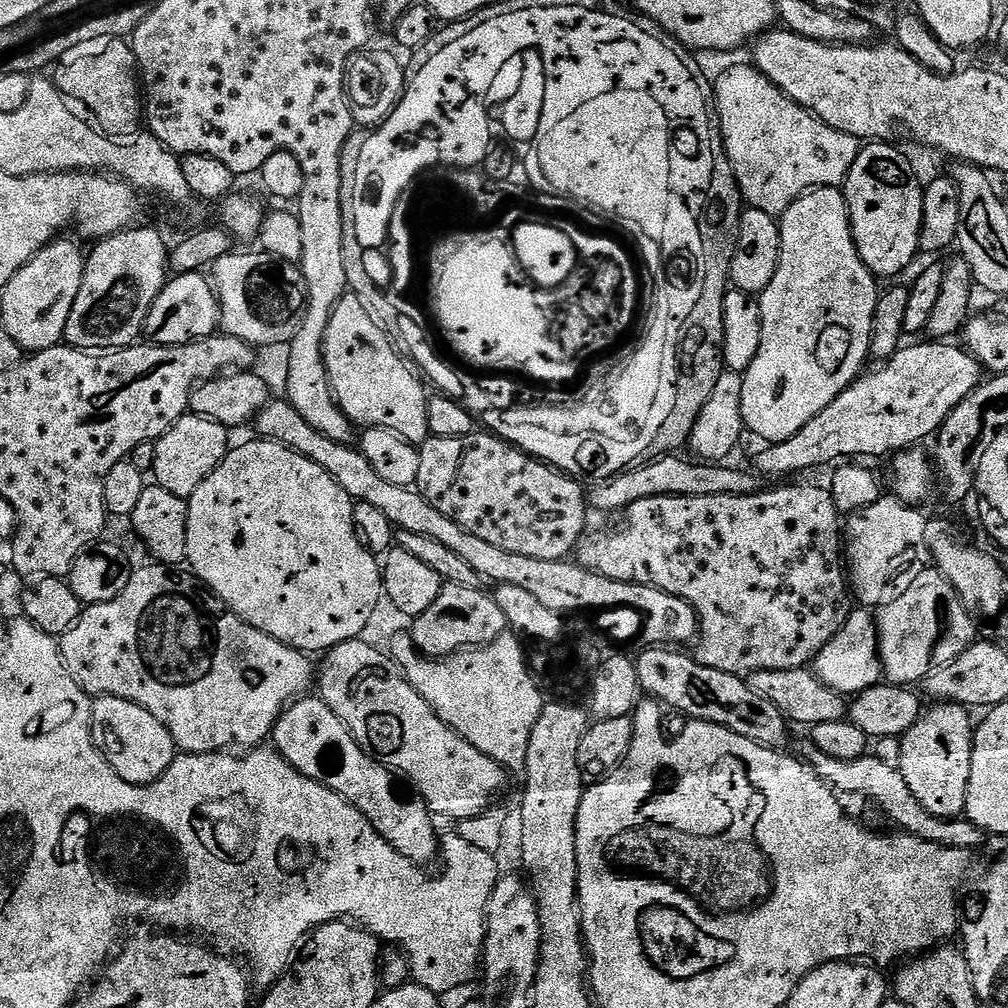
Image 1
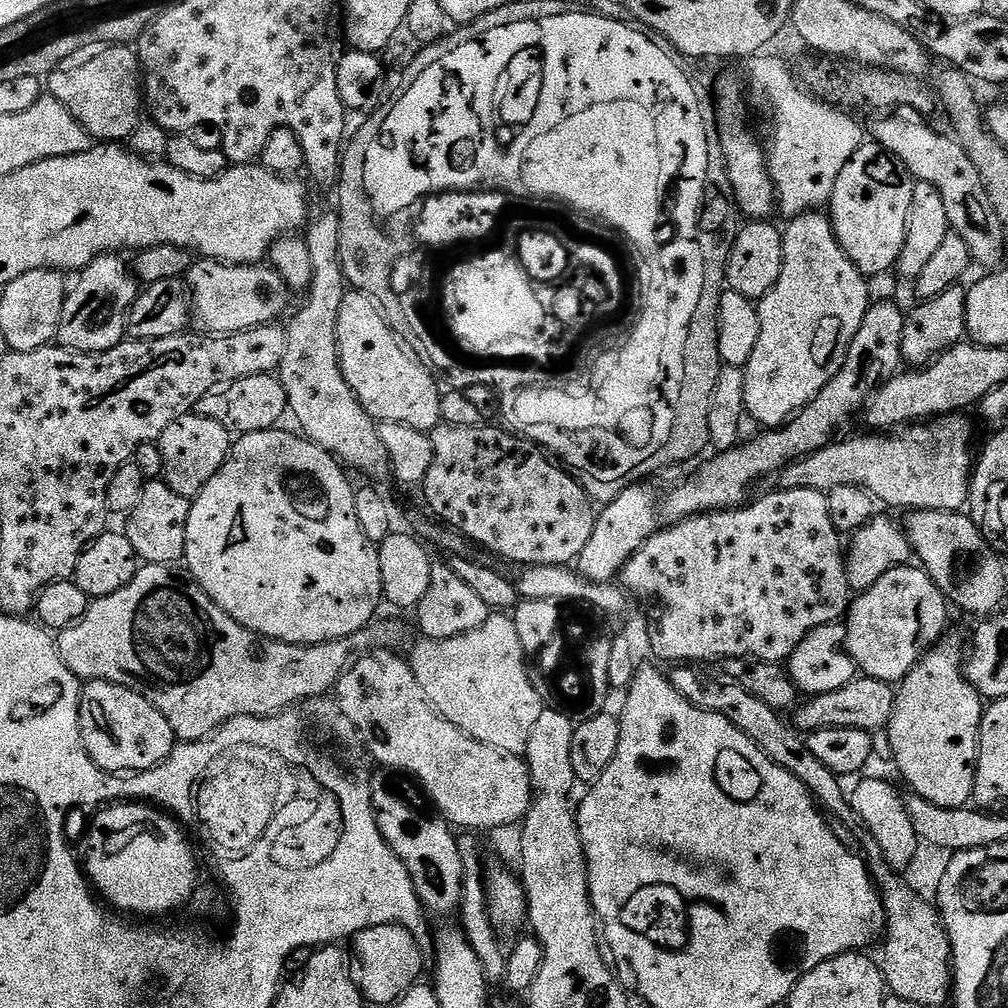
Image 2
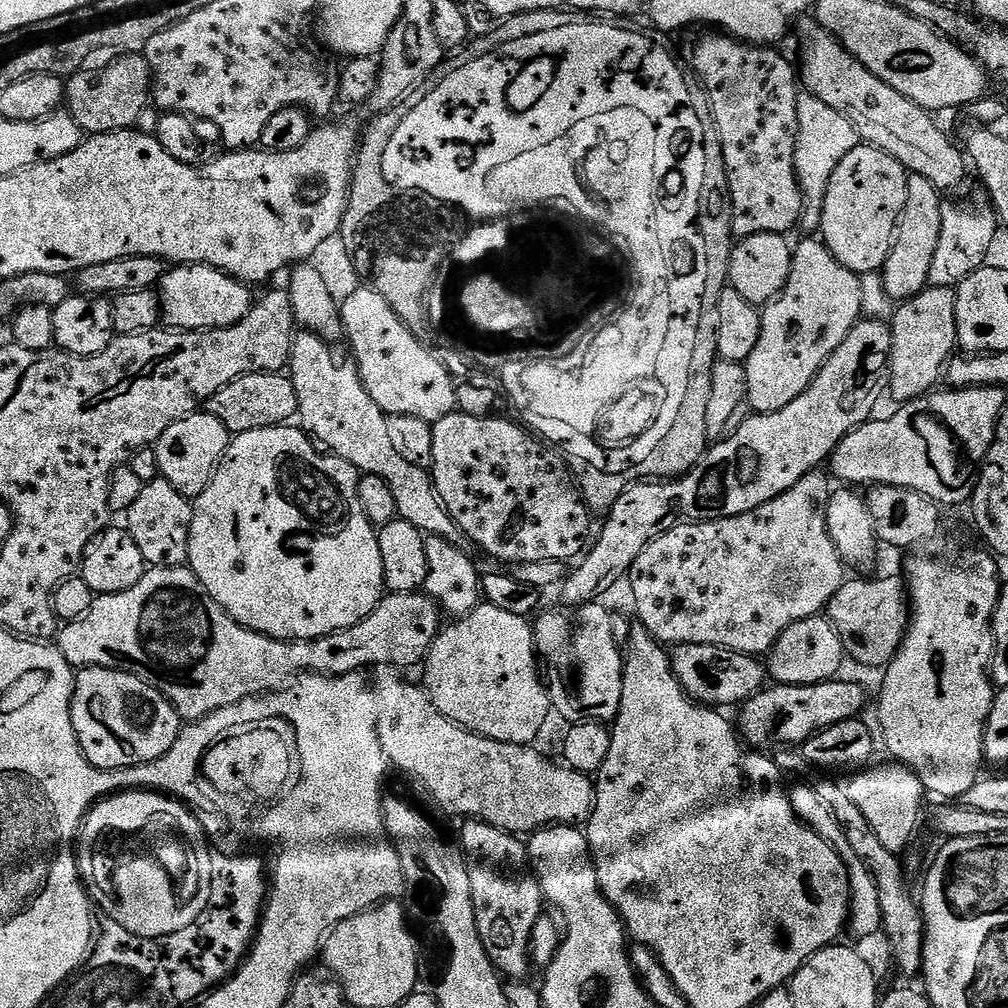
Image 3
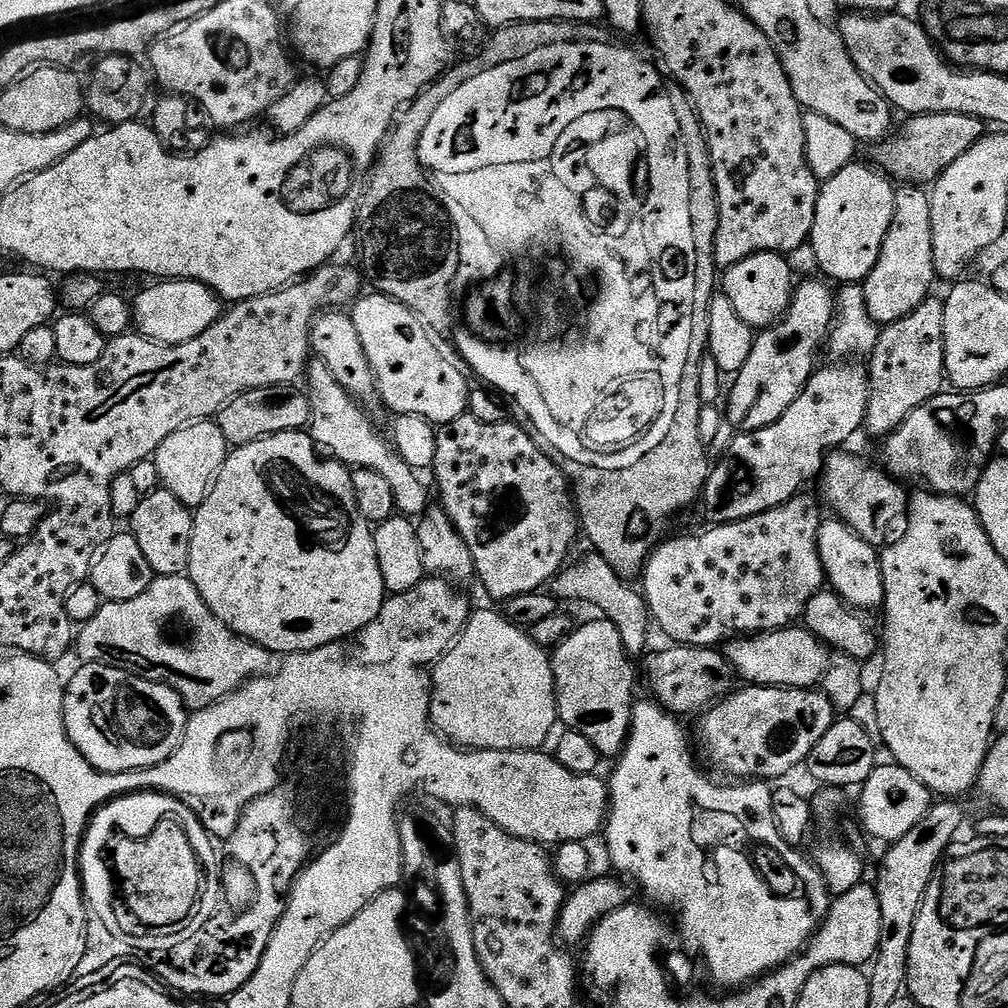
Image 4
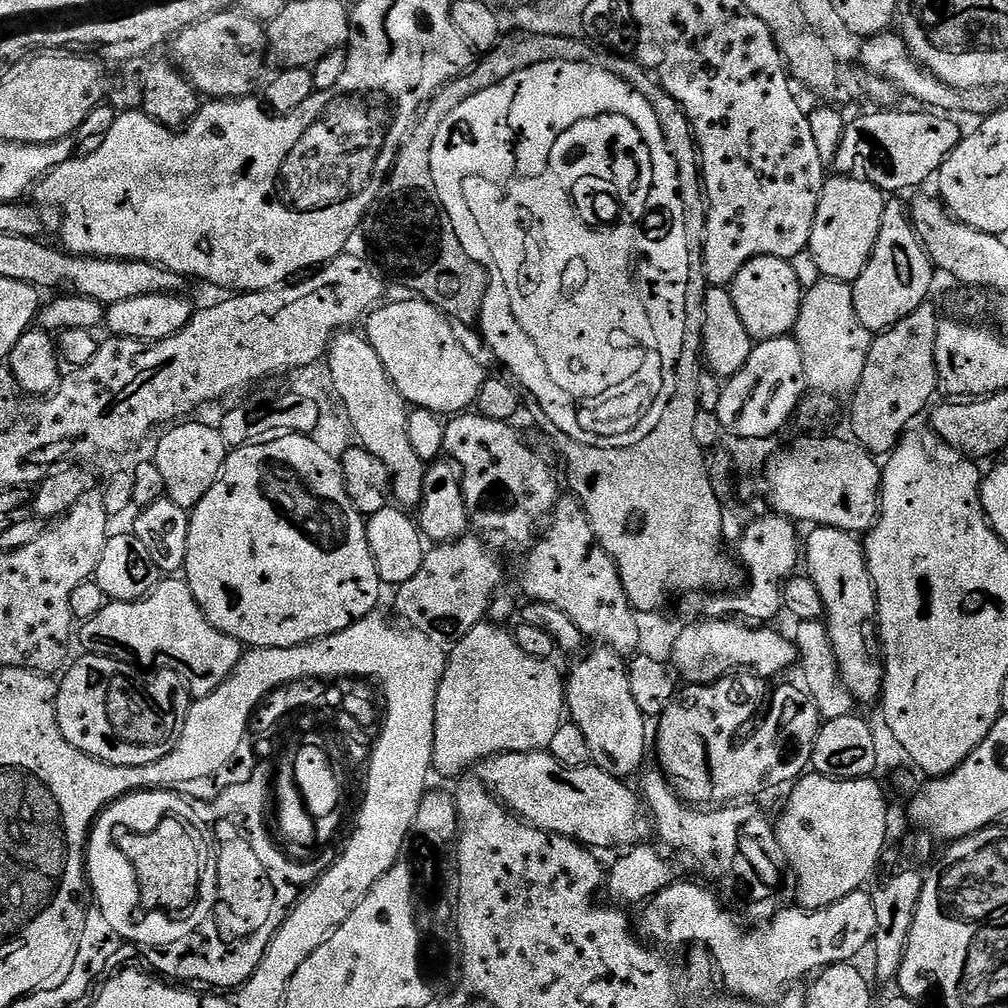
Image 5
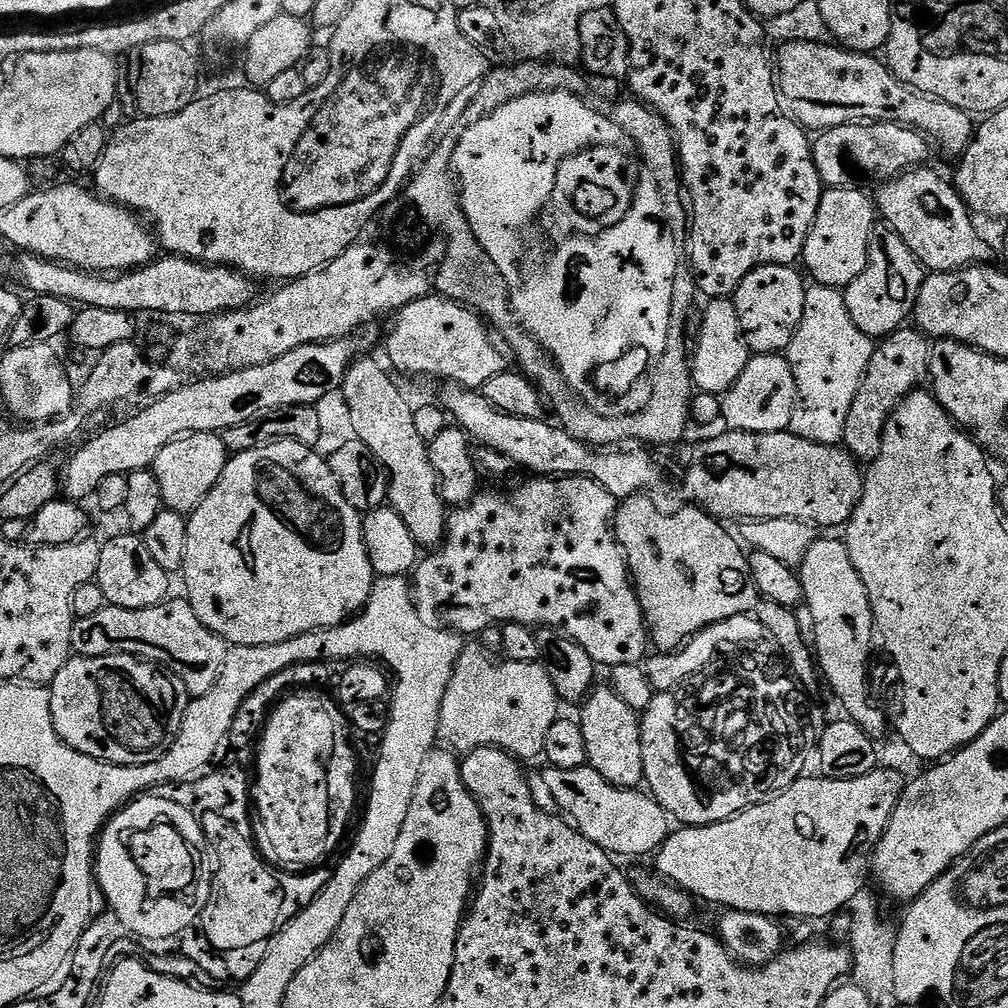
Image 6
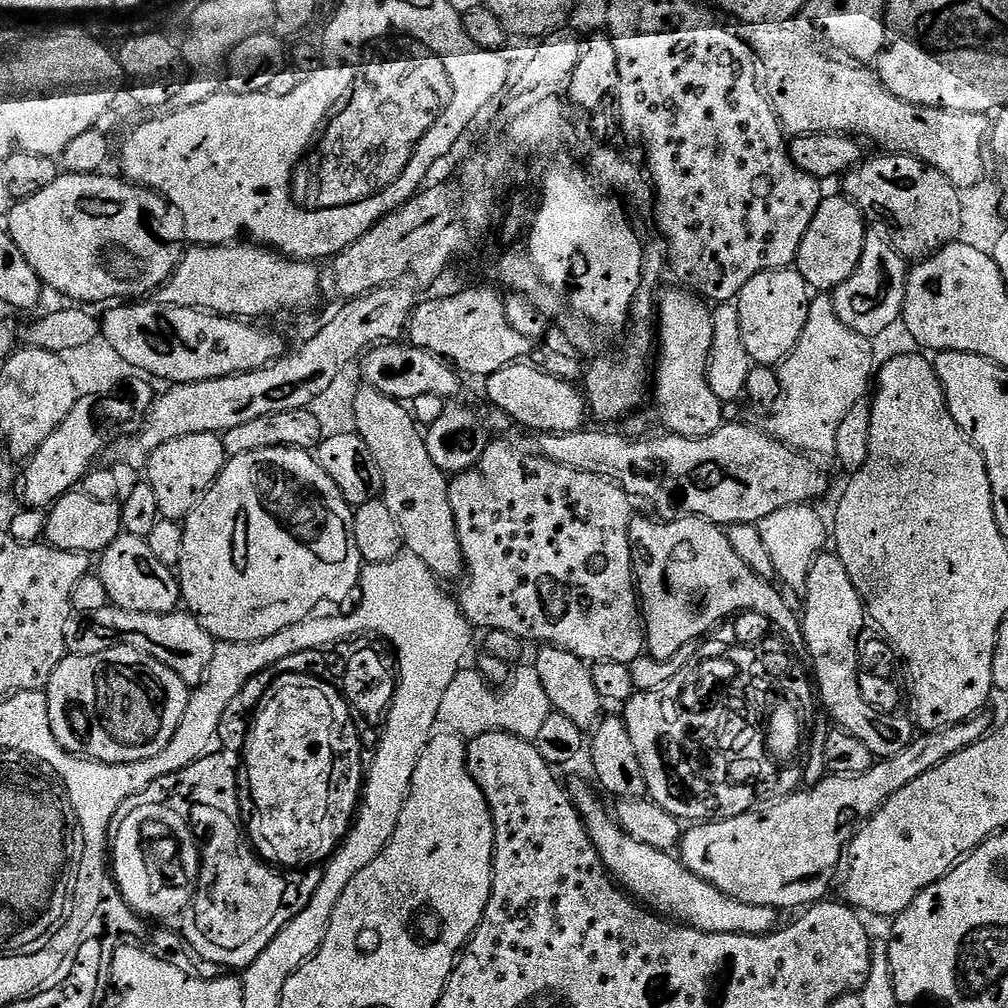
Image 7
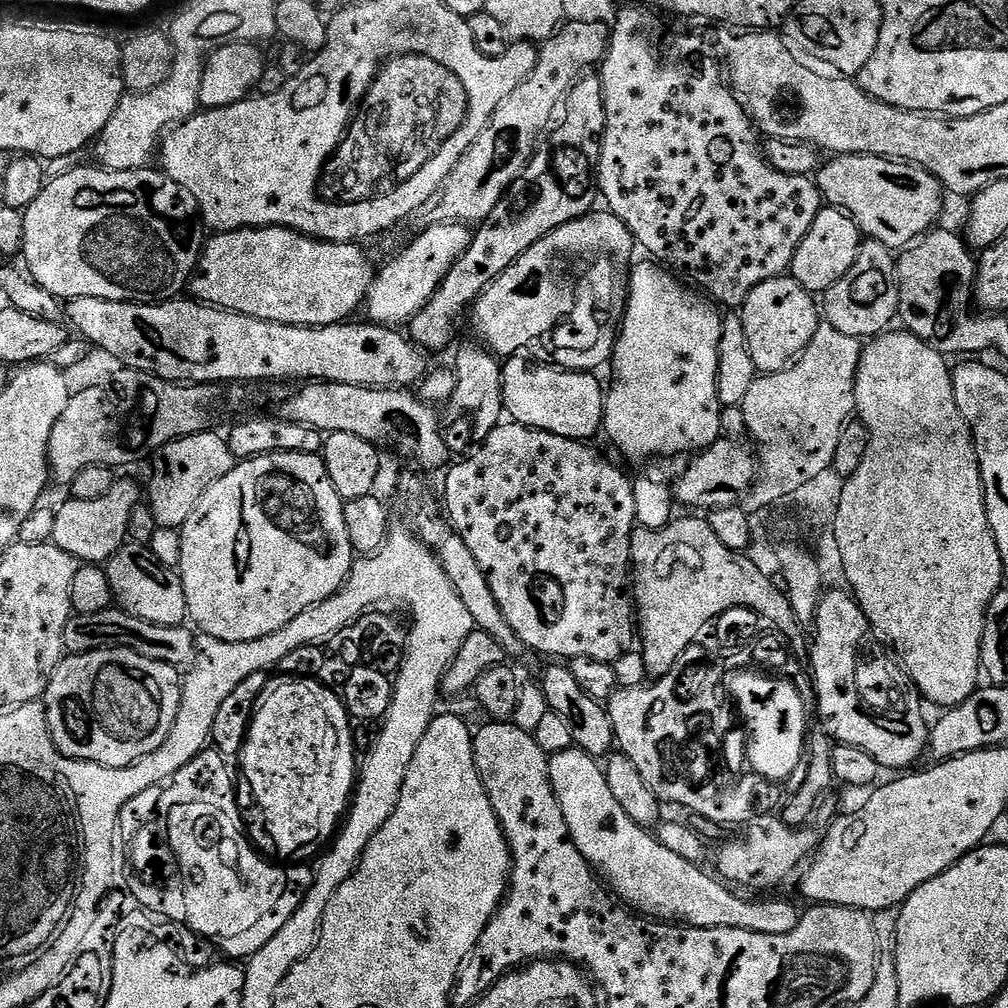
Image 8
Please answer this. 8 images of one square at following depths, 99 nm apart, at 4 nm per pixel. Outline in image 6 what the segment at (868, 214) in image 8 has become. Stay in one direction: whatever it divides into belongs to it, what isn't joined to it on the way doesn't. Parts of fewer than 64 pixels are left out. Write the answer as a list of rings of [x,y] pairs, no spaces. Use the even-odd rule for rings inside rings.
[[[928,166],[909,171],[883,181],[874,192],[874,203],[879,219],[892,228],[910,246],[921,265],[929,273],[952,272],[974,263],[983,263],[992,250],[980,240],[971,209],[961,198],[951,181],[944,180]]]

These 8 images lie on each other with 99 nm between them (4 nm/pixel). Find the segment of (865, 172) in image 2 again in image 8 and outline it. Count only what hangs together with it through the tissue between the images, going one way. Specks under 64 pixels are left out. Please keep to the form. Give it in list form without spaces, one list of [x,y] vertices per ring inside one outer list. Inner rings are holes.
[[[821,207],[818,218],[814,218],[814,226],[810,226],[806,238],[802,238],[794,254],[790,275],[806,291],[823,294],[830,286],[834,286],[834,282],[838,282],[848,273],[850,266],[854,266],[854,258],[858,258],[861,243],[860,227],[841,208]]]

